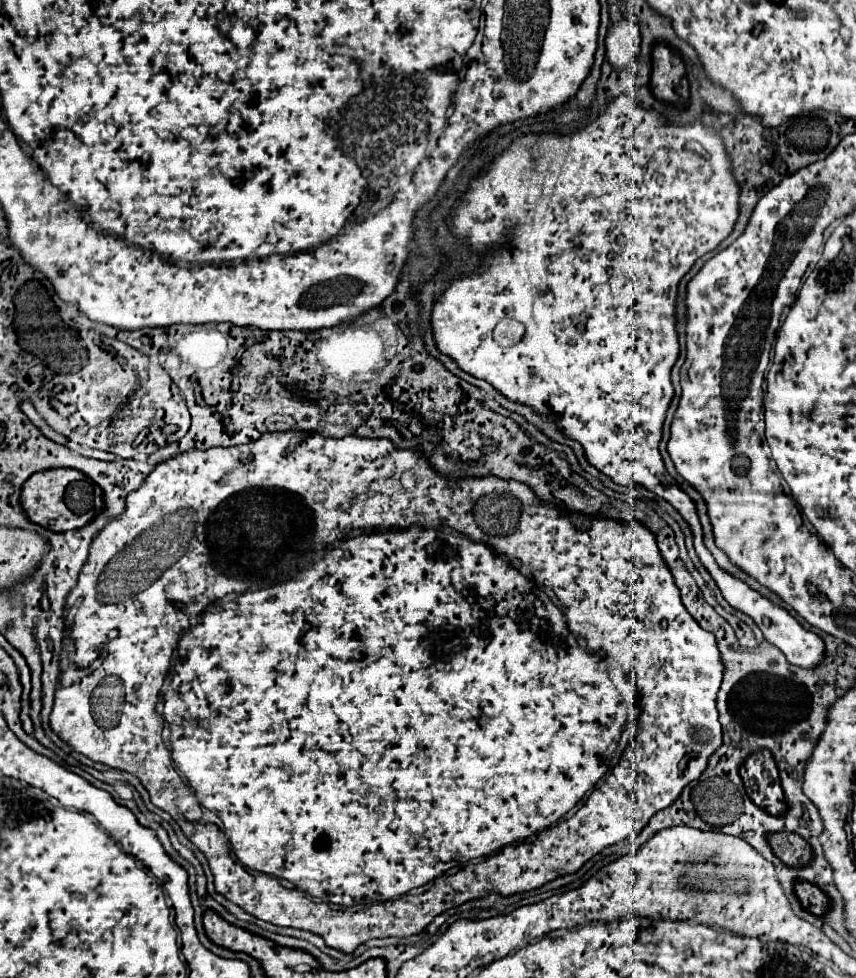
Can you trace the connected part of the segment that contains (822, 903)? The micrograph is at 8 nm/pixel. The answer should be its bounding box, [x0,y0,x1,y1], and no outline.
[795,879,829,915]

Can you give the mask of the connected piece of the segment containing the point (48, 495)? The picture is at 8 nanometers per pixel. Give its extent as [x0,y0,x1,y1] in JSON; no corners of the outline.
[21,469,103,533]

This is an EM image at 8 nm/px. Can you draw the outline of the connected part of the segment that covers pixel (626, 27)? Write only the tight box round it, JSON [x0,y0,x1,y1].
[605,15,641,69]

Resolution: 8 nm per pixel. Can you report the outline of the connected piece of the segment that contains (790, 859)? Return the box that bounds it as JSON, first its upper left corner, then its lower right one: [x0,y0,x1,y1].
[767,831,811,867]

